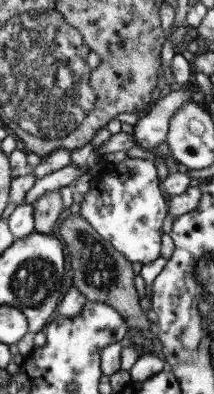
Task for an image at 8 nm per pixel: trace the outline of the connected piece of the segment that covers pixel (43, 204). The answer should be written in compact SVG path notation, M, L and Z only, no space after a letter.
M59 190L46 192L36 200L34 206L35 231L49 234L56 229L60 219L66 214Z

